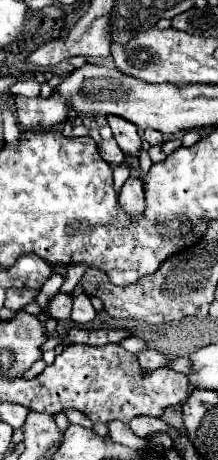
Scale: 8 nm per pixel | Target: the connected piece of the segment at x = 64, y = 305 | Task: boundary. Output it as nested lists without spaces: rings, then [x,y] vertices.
[[[58,292],[50,302],[48,302],[48,314],[54,320],[66,320],[70,316],[70,308],[72,308],[72,298],[64,292]]]

